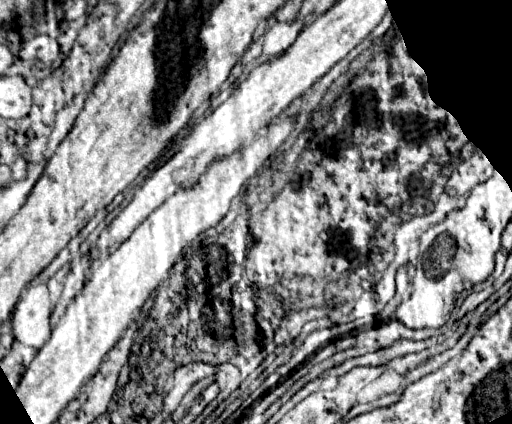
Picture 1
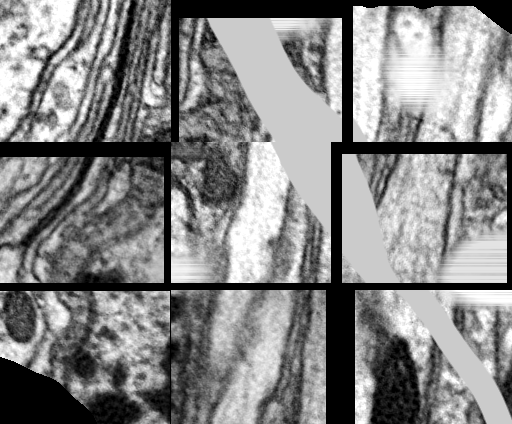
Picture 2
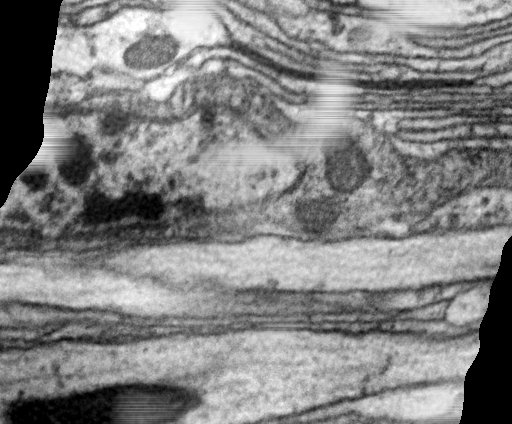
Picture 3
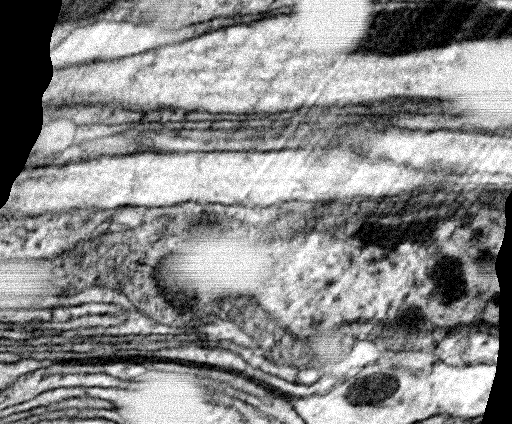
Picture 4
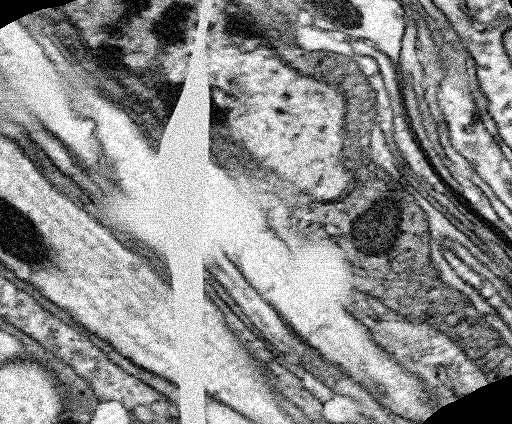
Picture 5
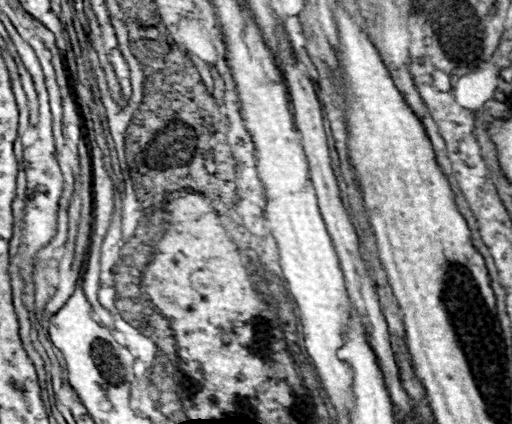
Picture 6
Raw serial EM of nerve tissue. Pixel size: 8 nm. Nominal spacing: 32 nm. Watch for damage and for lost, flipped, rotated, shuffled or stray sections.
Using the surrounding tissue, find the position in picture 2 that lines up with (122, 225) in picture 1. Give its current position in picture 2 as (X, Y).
(369, 161)

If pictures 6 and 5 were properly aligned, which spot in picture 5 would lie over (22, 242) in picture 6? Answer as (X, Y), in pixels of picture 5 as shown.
(464, 73)

